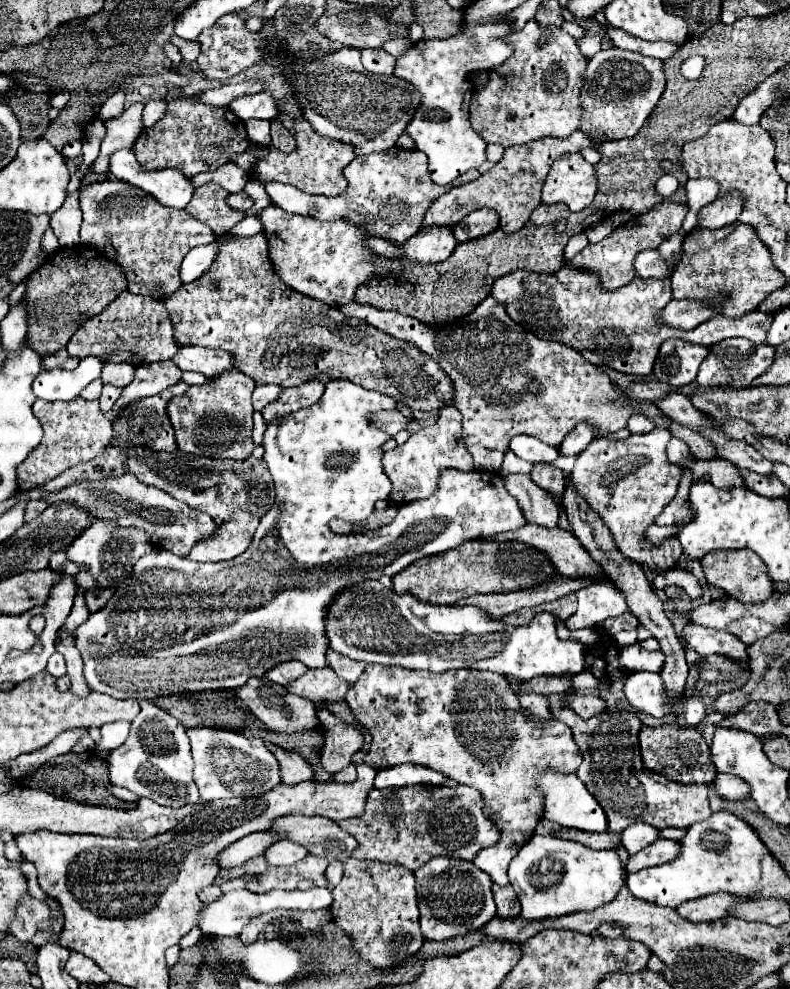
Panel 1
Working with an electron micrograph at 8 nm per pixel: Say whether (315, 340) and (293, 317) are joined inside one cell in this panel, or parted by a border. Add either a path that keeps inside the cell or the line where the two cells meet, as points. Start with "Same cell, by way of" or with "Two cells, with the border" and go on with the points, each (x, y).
Same cell, by way of (301, 331)

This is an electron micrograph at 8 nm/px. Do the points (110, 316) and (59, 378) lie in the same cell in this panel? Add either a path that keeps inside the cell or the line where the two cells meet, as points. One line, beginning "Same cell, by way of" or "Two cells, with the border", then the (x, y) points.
Two cells, with the border (78, 360), (83, 360), (87, 357), (93, 356), (98, 357), (99, 359), (101, 359), (101, 361), (104, 361), (105, 363)

